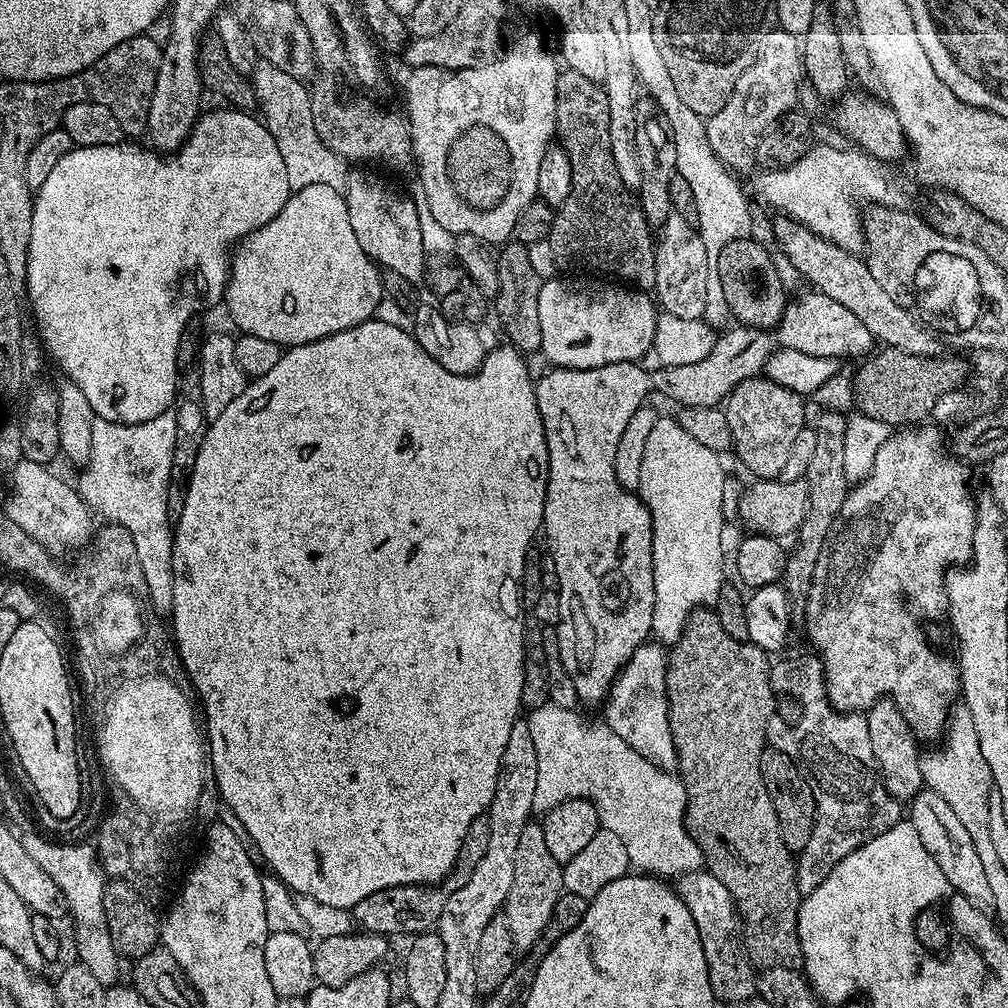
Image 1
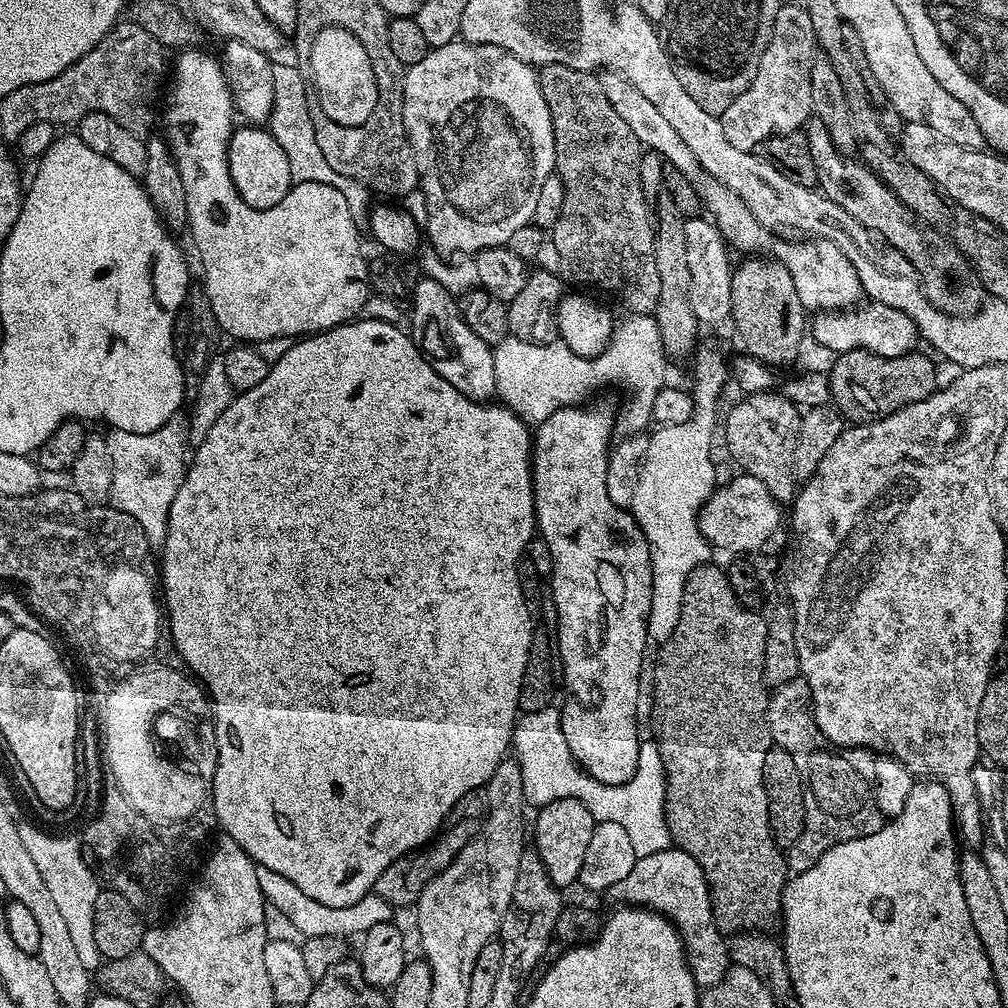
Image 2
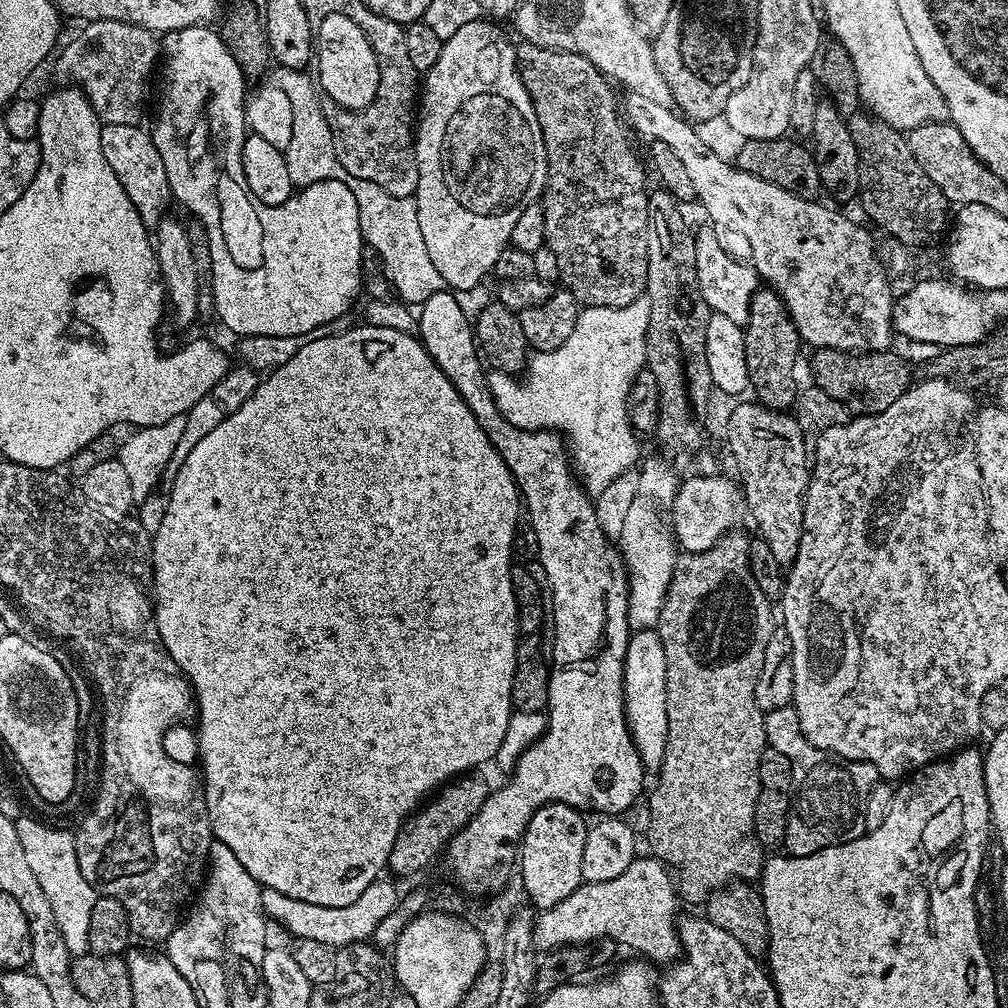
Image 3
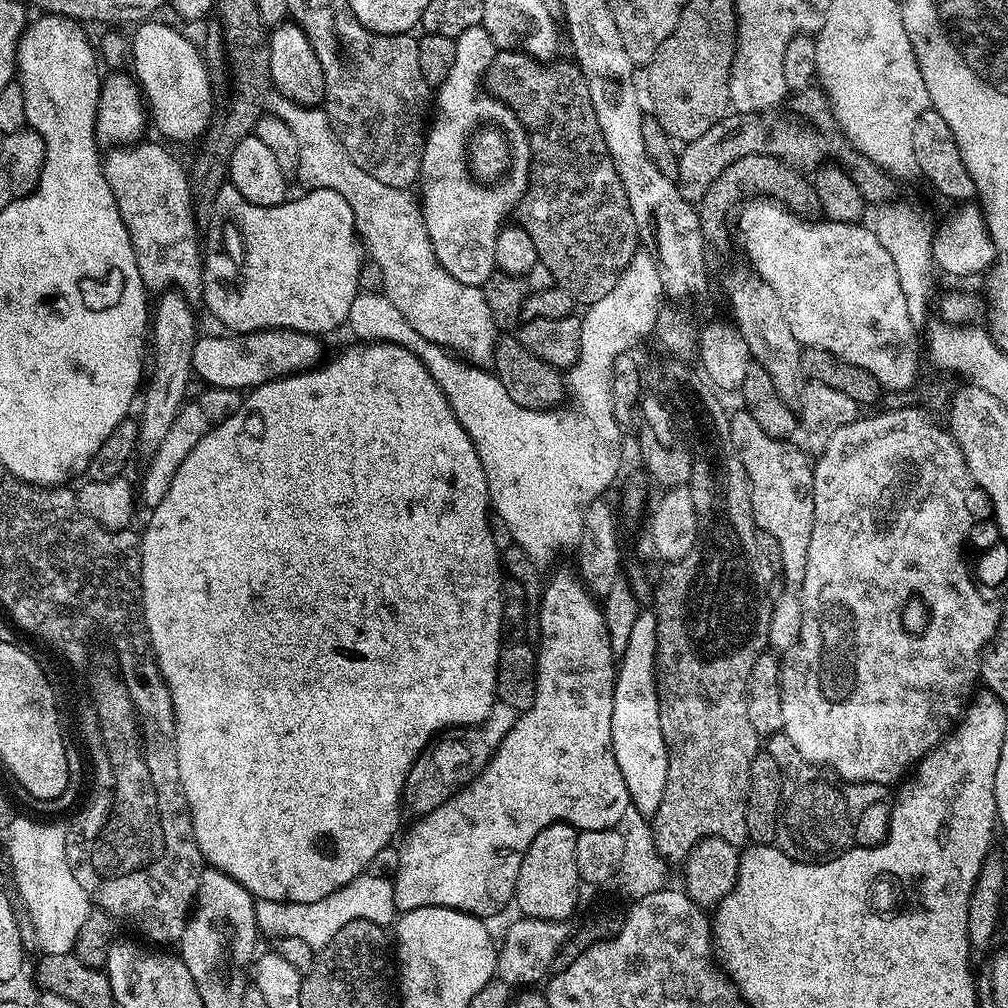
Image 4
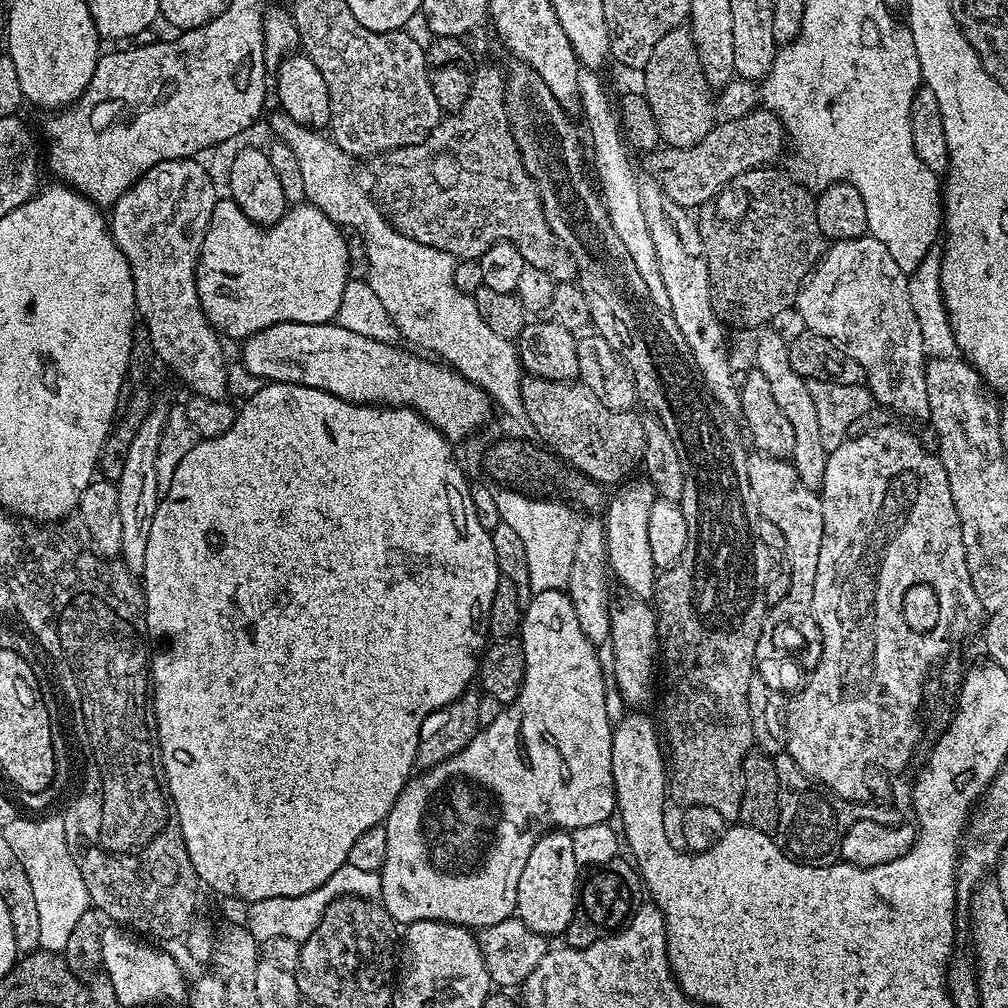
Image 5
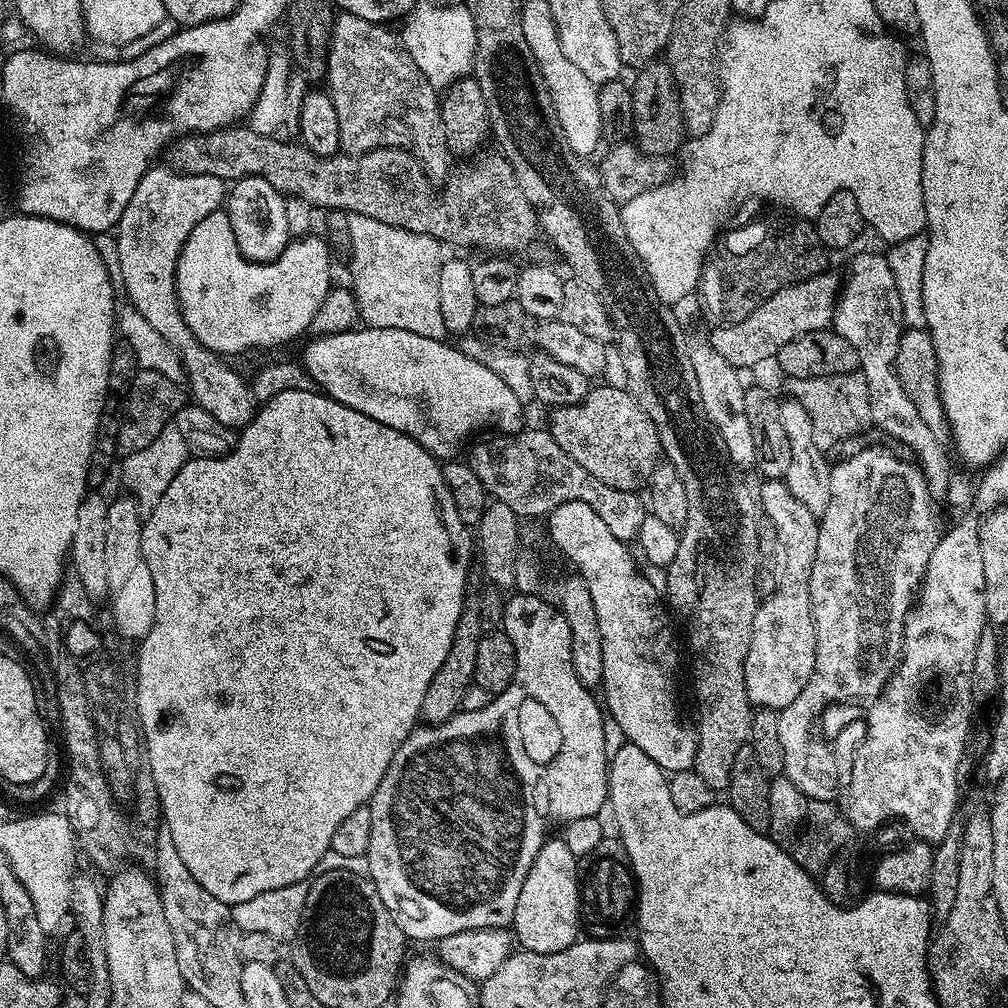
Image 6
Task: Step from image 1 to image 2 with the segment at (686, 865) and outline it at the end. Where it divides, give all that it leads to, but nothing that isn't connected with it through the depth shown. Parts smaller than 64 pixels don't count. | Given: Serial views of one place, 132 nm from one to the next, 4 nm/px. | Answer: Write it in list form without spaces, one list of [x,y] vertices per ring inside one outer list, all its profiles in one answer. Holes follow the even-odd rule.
[[[551,706],[534,713],[523,713],[516,721],[516,729],[512,731],[511,751],[522,770],[522,794],[525,805],[539,810],[550,802],[558,802],[562,798],[574,798],[590,810],[597,822],[618,822],[623,826],[634,846],[636,857],[646,854],[658,854],[672,844],[672,835],[666,826],[664,799],[666,798],[666,782],[662,758],[658,754],[655,742],[641,743],[638,750],[638,764],[634,770],[634,778],[630,782],[610,786],[598,782],[590,773],[581,769],[568,749],[566,734],[562,734],[560,725],[560,708]]]

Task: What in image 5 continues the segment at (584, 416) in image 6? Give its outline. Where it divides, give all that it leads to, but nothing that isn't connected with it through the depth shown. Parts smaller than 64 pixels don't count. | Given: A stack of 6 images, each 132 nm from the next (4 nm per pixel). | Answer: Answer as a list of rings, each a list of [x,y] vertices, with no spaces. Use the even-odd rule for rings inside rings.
[[[525,375],[522,382],[522,398],[524,399],[524,415],[527,423],[532,423],[532,428],[545,440],[551,451],[565,465],[573,464],[575,471],[582,476],[588,476],[601,486],[619,485],[629,479],[632,472],[637,471],[638,465],[644,459],[644,447],[646,446],[646,434],[644,433],[645,421],[636,417],[635,411],[619,412],[610,410],[610,406],[602,406],[598,394],[590,390],[590,386],[579,382],[554,382],[546,378]]]

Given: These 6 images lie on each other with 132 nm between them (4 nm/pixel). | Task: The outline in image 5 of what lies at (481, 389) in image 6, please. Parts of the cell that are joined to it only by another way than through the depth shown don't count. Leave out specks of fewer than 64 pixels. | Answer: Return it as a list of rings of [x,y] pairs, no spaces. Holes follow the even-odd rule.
[[[277,326],[248,337],[242,348],[246,370],[263,382],[310,386],[354,404],[413,408],[452,442],[482,427],[494,412],[487,394],[447,364],[424,354],[416,357],[415,351],[403,352],[396,344],[362,338],[345,328]]]

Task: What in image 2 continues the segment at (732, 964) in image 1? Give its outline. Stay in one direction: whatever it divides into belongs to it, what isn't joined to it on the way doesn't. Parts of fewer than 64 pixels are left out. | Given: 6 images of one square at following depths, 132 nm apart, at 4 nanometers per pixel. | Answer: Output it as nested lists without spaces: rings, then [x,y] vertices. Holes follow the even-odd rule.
[[[670,846],[666,850],[660,850],[658,854],[638,856],[634,862],[634,870],[630,870],[630,874],[622,878],[622,882],[614,882],[610,896],[617,900],[617,905],[648,908],[672,921],[684,943],[688,968],[692,971],[697,988],[712,988],[728,975],[728,941],[725,933],[717,926],[716,915],[712,912],[712,895],[708,889],[706,874],[702,866],[698,866],[698,862],[690,858],[690,854]]]

